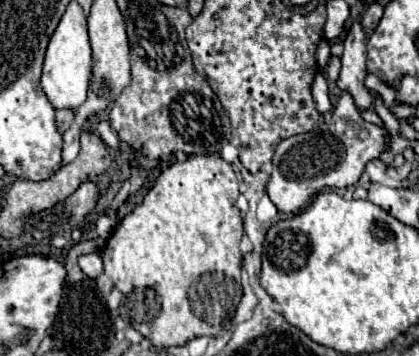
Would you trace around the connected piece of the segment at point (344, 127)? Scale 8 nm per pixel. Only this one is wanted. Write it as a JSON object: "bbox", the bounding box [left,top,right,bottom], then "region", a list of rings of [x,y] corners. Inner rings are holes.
{"bbox":[266,92,390,214],"region":[[[342,92],[340,102],[332,112],[332,122],[324,132],[296,134],[280,142],[280,146],[276,148],[272,158],[274,172],[266,186],[270,200],[280,212],[290,214],[310,204],[314,192],[320,192],[324,188],[354,186],[362,176],[366,164],[390,150],[390,146],[386,144],[386,134],[388,130],[384,126],[366,122],[354,108],[350,94]]]}

